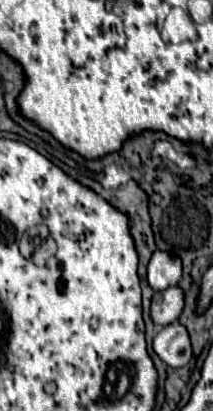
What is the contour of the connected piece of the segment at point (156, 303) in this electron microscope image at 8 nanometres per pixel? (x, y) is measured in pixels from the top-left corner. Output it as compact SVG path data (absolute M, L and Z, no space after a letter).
M167 288L165 292L153 294L151 302L151 320L159 326L167 326L179 318L183 310L183 292L181 288Z

